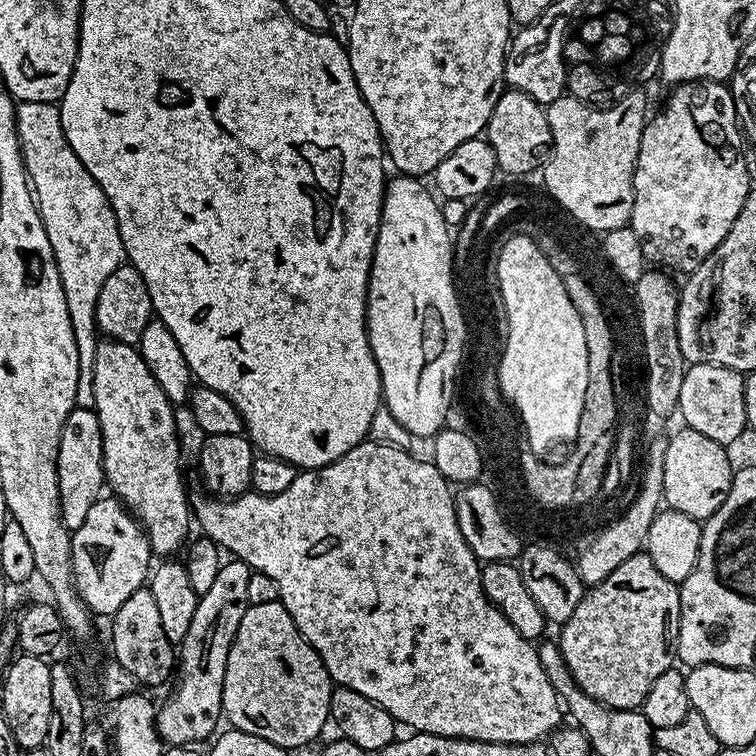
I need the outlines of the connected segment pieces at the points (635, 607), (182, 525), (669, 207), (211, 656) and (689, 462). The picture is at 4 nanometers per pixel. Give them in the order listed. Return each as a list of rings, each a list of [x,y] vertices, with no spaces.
[[[641,550],[635,552],[633,556],[626,558],[626,562],[622,562],[622,566],[618,566],[618,570],[614,570],[614,574],[610,574],[610,578],[591,585],[591,587],[585,591],[584,597],[578,602],[578,606],[574,606],[574,614],[570,614],[570,618],[564,621],[559,632],[558,643],[560,646],[560,658],[564,662],[564,667],[568,669],[568,675],[572,677],[574,683],[577,684],[585,694],[590,698],[594,698],[598,703],[605,704],[607,708],[639,709],[641,705],[643,705],[646,694],[650,694],[650,686],[654,686],[654,678],[658,678],[658,674],[662,674],[666,670],[670,670],[674,667],[676,639],[680,633],[679,587],[673,580],[665,578],[661,574],[658,570],[658,566],[654,566],[654,562],[648,557],[647,551]]]
[[[108,337],[99,339],[96,344],[93,385],[93,409],[102,429],[105,483],[110,490],[112,488],[111,493],[140,521],[153,555],[158,558],[173,557],[185,547],[188,530],[192,527],[190,494],[186,492],[180,470],[180,442],[174,406],[162,393],[139,349]]]
[[[688,80],[684,84],[675,85],[669,92],[672,93],[669,94],[668,101],[664,104],[664,109],[657,116],[655,113],[645,123],[642,130],[636,169],[632,175],[632,218],[630,226],[634,230],[634,234],[638,234],[638,238],[642,242],[642,254],[645,261],[651,262],[656,266],[663,266],[668,270],[671,270],[670,268],[681,268],[684,274],[688,274],[691,273],[693,268],[699,266],[724,241],[730,226],[734,226],[734,218],[738,218],[738,210],[742,210],[742,202],[746,202],[750,181],[748,181],[748,164],[740,157],[742,131],[737,121],[735,100],[732,97],[729,85],[718,80]]]
[[[232,558],[229,561],[221,565],[212,587],[197,599],[186,637],[178,646],[176,683],[179,686],[172,698],[157,711],[156,730],[161,741],[173,747],[207,741],[217,731],[216,724],[223,713],[221,684],[225,681],[230,646],[250,605],[247,586],[252,573],[249,565],[241,560]]]
[[[687,426],[673,434],[664,444],[664,499],[663,503],[673,512],[681,512],[701,522],[708,520],[726,502],[726,494],[732,485],[734,463],[728,457],[729,449],[723,444],[714,442],[714,438],[706,438],[706,434],[698,434],[698,430]]]

